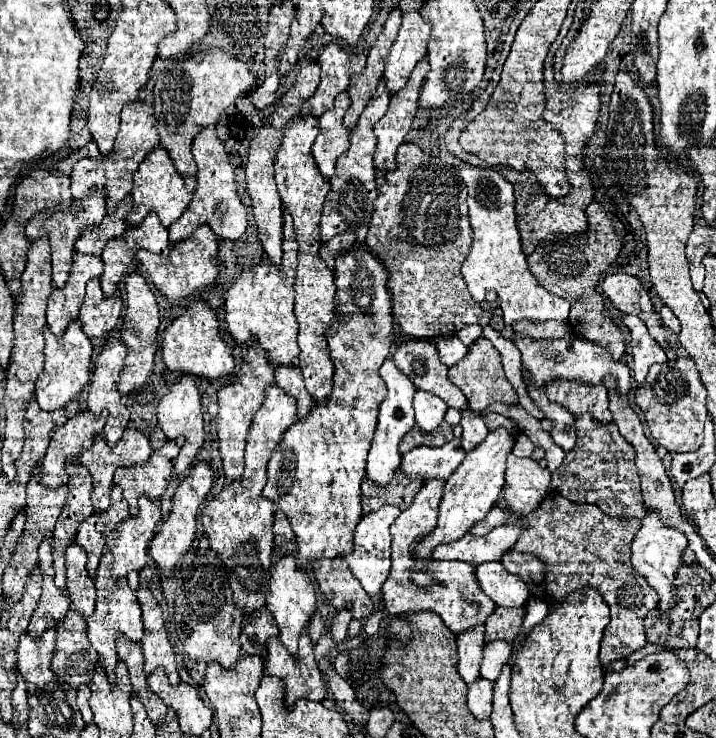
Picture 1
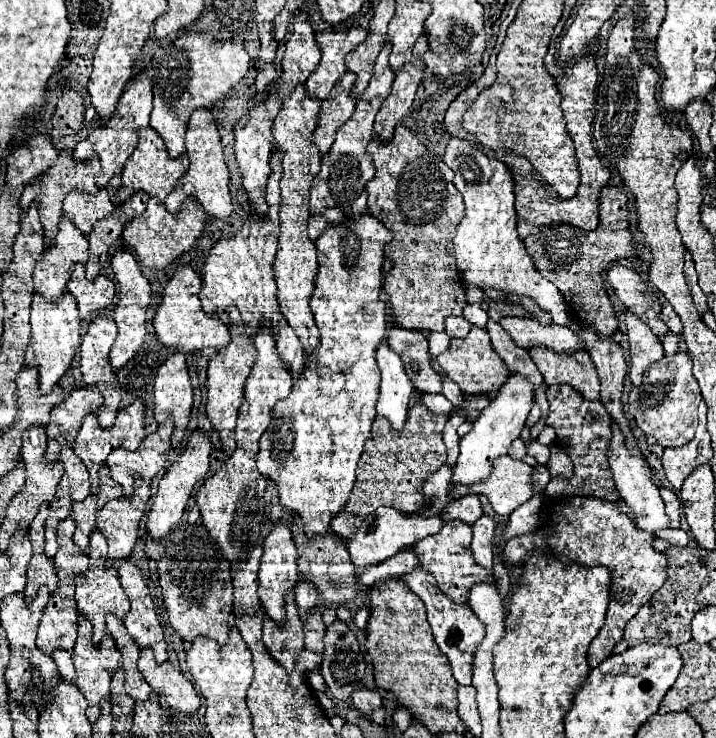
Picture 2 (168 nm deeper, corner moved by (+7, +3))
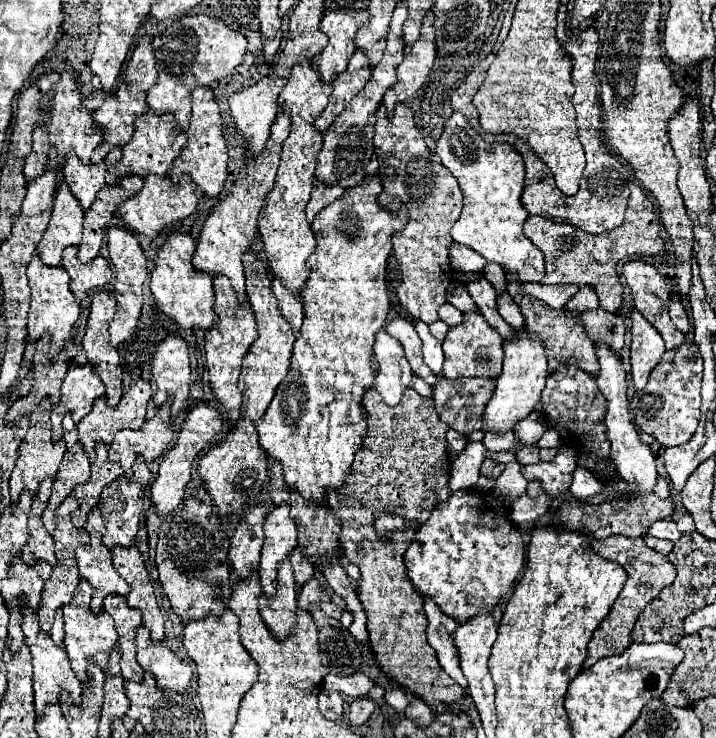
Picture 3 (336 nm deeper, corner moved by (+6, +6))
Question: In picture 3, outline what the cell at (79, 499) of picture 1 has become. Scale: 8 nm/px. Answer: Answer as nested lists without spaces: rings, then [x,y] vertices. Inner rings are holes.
[[[68,443],[64,459],[60,463],[60,469],[58,469],[58,475],[54,479],[52,495],[50,495],[48,503],[58,507],[72,493],[72,489],[76,485],[86,483],[88,479],[90,479],[90,461],[88,461],[82,445]]]

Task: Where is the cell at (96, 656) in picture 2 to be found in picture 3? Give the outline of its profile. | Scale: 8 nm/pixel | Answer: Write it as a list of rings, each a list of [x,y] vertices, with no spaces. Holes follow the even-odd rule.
[[[80,579],[74,595],[72,595],[72,601],[66,603],[62,607],[64,611],[64,621],[66,621],[66,637],[64,637],[64,643],[66,643],[66,651],[68,651],[68,659],[72,663],[72,669],[74,673],[78,675],[78,679],[82,681],[84,687],[88,687],[88,677],[86,677],[86,667],[88,663],[94,659],[98,663],[98,667],[106,669],[108,667],[108,655],[112,651],[112,647],[116,645],[116,629],[114,629],[114,621],[110,619],[110,615],[106,611],[102,611],[100,615],[94,615],[92,609],[90,609],[90,593],[92,593],[92,587],[90,583],[86,583],[86,579]]]

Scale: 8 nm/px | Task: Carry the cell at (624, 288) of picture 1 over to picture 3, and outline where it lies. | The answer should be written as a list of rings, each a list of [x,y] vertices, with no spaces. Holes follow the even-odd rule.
[[[628,261],[622,269],[626,283],[632,291],[636,309],[648,319],[652,327],[662,335],[666,349],[676,349],[684,343],[684,333],[674,327],[668,317],[668,281],[656,271],[656,267],[644,261]]]

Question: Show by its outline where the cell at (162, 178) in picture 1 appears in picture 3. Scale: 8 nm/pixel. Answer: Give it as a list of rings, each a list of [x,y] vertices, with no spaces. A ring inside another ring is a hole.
[[[148,109],[144,115],[140,115],[136,119],[134,135],[122,147],[122,159],[106,171],[106,183],[116,185],[118,179],[122,179],[126,175],[140,175],[140,177],[146,177],[148,173],[168,175],[172,161],[180,155],[180,151],[184,147],[186,147],[186,133],[178,131],[178,123],[176,123],[174,115],[170,115],[170,113],[156,115],[154,111]]]

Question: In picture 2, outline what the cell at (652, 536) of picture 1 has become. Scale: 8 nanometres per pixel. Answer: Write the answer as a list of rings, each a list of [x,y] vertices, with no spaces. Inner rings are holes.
[[[613,424],[613,436],[611,436],[611,450],[609,450],[609,466],[613,472],[613,480],[615,480],[615,488],[621,494],[621,500],[631,508],[631,512],[635,514],[635,526],[639,530],[645,530],[649,534],[655,536],[655,530],[663,530],[669,528],[669,516],[665,514],[665,504],[659,496],[659,488],[655,486],[655,482],[649,478],[649,466],[641,460],[629,454],[629,450],[623,444],[623,434],[619,432],[619,428]]]

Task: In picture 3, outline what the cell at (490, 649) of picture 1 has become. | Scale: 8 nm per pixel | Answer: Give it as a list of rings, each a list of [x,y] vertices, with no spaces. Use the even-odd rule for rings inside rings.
[[[424,597],[424,607],[426,607],[426,617],[428,617],[428,629],[426,629],[428,643],[436,651],[440,667],[454,681],[458,681],[460,687],[466,687],[466,677],[458,663],[458,651],[454,649],[454,643],[452,643],[452,635],[454,635],[458,623],[452,617],[444,615],[440,611],[440,607],[428,597]]]

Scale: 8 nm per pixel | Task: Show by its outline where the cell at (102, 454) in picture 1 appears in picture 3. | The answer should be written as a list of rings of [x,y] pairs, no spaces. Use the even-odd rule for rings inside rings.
[[[136,381],[130,385],[128,391],[122,393],[122,399],[116,407],[108,407],[106,403],[106,397],[102,399],[96,399],[94,405],[92,405],[92,411],[78,423],[78,435],[80,435],[80,443],[88,455],[90,461],[94,461],[96,453],[94,453],[94,445],[96,441],[102,441],[102,443],[112,443],[114,435],[120,431],[120,429],[140,429],[146,421],[146,405],[148,405],[148,399],[152,395],[152,389],[150,389],[150,383],[148,381]]]

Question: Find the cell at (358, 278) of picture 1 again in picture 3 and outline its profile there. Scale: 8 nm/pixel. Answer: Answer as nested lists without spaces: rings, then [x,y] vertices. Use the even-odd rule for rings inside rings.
[[[366,175],[362,179],[362,183],[358,183],[358,187],[350,187],[350,191],[344,191],[344,195],[340,199],[336,199],[334,203],[330,203],[330,207],[324,207],[312,223],[312,231],[316,237],[316,251],[308,257],[308,269],[310,269],[310,277],[306,281],[306,287],[302,291],[302,301],[304,301],[304,321],[302,321],[302,331],[298,333],[296,341],[294,341],[294,349],[292,349],[292,357],[290,357],[290,373],[286,375],[286,379],[282,379],[282,383],[276,389],[274,399],[270,401],[266,413],[262,415],[262,419],[258,419],[256,429],[258,429],[258,439],[260,445],[264,447],[264,451],[274,457],[276,461],[282,463],[284,467],[284,477],[286,477],[286,485],[294,487],[304,499],[314,501],[314,503],[324,503],[324,495],[328,487],[340,487],[344,483],[344,479],[350,475],[350,465],[354,461],[354,453],[362,443],[362,437],[366,435],[366,411],[360,403],[362,395],[372,387],[378,365],[376,365],[376,357],[372,353],[372,345],[374,345],[374,335],[384,327],[388,309],[390,309],[390,299],[388,299],[388,291],[386,291],[386,263],[392,251],[392,235],[396,231],[402,231],[408,223],[408,211],[386,211],[378,205],[378,195],[382,193],[382,181],[380,175]]]

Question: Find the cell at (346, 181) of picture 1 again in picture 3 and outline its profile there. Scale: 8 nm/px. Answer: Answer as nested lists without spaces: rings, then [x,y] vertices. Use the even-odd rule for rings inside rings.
[[[398,1],[396,9],[394,9],[394,15],[392,15],[392,23],[390,23],[390,31],[388,31],[388,45],[386,45],[382,61],[372,69],[372,77],[368,79],[364,89],[348,103],[348,107],[334,119],[334,123],[324,133],[324,147],[320,149],[318,167],[316,167],[316,179],[318,181],[324,181],[326,185],[338,183],[344,189],[354,187],[362,181],[362,177],[366,173],[364,167],[366,167],[366,163],[370,161],[370,157],[374,153],[372,137],[374,137],[376,109],[378,109],[386,89],[396,83],[396,67],[404,59],[404,49],[406,49],[406,45],[402,43],[402,25],[404,25],[404,21],[406,21],[406,5],[402,1]]]

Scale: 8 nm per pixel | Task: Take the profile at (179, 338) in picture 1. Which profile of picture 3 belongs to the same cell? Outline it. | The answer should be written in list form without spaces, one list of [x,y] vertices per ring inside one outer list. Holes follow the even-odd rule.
[[[174,231],[166,239],[162,249],[156,253],[154,271],[150,275],[150,291],[156,297],[160,309],[184,329],[194,329],[196,325],[202,329],[210,329],[214,321],[218,321],[218,317],[212,311],[214,289],[212,289],[210,275],[206,275],[204,271],[196,271],[192,267],[194,249],[196,249],[196,243],[190,235],[182,235]]]

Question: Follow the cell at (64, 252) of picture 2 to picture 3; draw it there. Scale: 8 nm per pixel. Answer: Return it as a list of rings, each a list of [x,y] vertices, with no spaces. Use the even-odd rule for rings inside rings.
[[[66,181],[60,183],[58,195],[54,201],[54,213],[44,231],[44,237],[38,243],[38,253],[42,261],[50,267],[62,265],[62,251],[68,245],[78,245],[82,239],[82,219],[84,211],[66,187]]]

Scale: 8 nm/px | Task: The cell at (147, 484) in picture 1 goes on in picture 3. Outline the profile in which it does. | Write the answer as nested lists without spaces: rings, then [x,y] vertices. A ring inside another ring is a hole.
[[[164,403],[158,407],[158,413],[152,419],[146,419],[138,431],[122,429],[118,435],[114,435],[112,443],[108,445],[108,457],[110,461],[120,463],[126,475],[132,475],[132,465],[138,455],[142,455],[148,463],[156,461],[170,447],[172,437],[174,429],[170,405]]]

